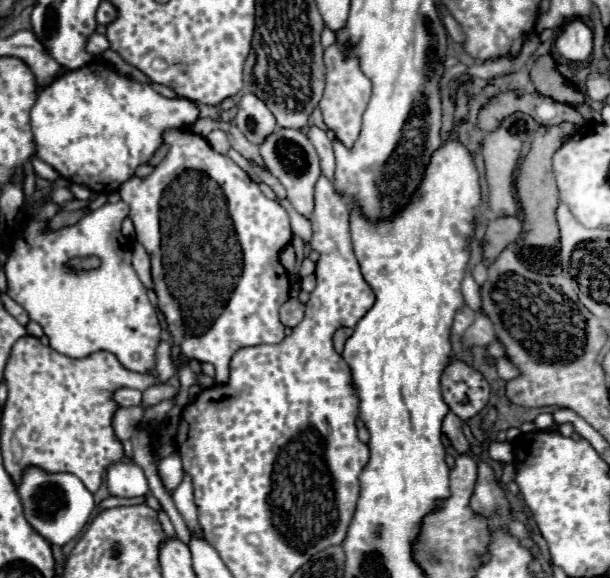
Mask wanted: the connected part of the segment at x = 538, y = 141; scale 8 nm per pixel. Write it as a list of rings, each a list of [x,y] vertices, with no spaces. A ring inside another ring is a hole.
[[[562,122],[558,126],[544,128],[544,134],[534,138],[530,152],[520,164],[520,172],[516,178],[516,192],[524,212],[524,230],[522,242],[526,246],[554,246],[560,240],[560,228],[556,224],[556,208],[558,208],[558,188],[552,172],[552,156],[554,152],[574,134],[574,124]]]

